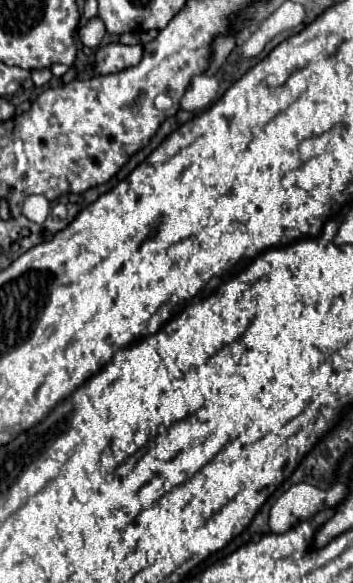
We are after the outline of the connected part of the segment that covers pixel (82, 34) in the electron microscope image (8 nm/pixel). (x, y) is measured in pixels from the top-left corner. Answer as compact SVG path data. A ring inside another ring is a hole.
M98 16L92 18L92 20L88 20L84 26L78 28L78 38L80 38L80 42L82 42L84 46L92 48L92 50L98 48L100 40L104 38L104 34L106 34L106 28L104 28L102 20L98 20Z

